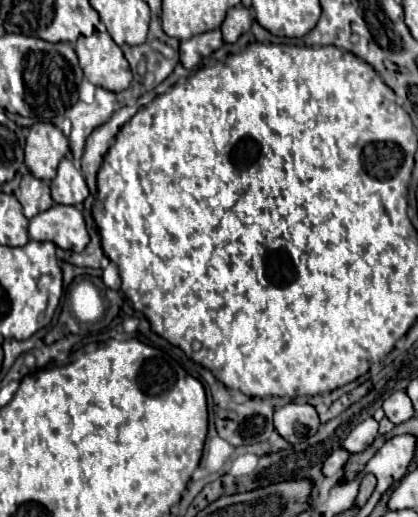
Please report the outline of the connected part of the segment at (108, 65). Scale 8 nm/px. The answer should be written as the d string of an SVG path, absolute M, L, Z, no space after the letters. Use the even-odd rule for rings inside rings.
M94 32L76 40L76 54L84 76L110 92L122 92L130 86L132 72L120 46L108 32Z

